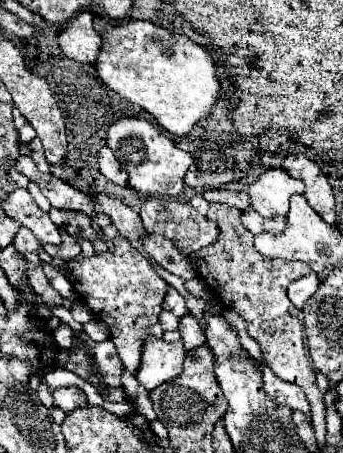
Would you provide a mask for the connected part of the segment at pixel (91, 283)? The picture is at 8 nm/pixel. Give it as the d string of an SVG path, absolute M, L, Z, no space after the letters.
M113 224L102 231L108 239L113 240L116 249L106 251L104 255L92 255L88 259L68 261L64 273L78 291L80 299L84 297L84 303L92 309L92 313L108 325L124 369L136 375L142 357L140 345L144 343L146 335L164 335L158 323L158 315L162 311L162 299L166 297L168 283L156 273L148 257L144 257L138 249L134 249L126 239L120 237Z

